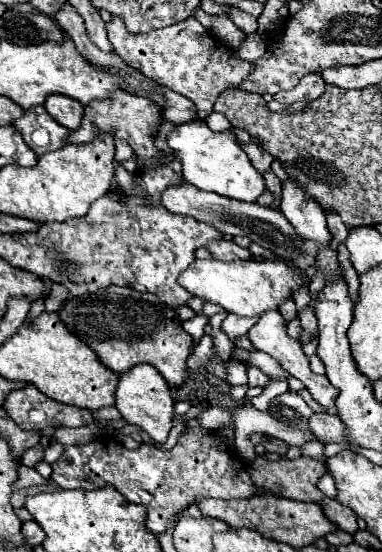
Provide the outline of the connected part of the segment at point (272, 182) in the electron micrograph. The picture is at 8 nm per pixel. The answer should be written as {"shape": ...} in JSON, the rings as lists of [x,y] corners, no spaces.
{"shape":[[[270,170],[270,172],[266,172],[266,176],[264,176],[264,180],[266,180],[266,188],[276,196],[276,200],[274,200],[274,204],[272,204],[272,208],[278,208],[278,204],[280,204],[280,180],[278,180],[278,176]]]}

